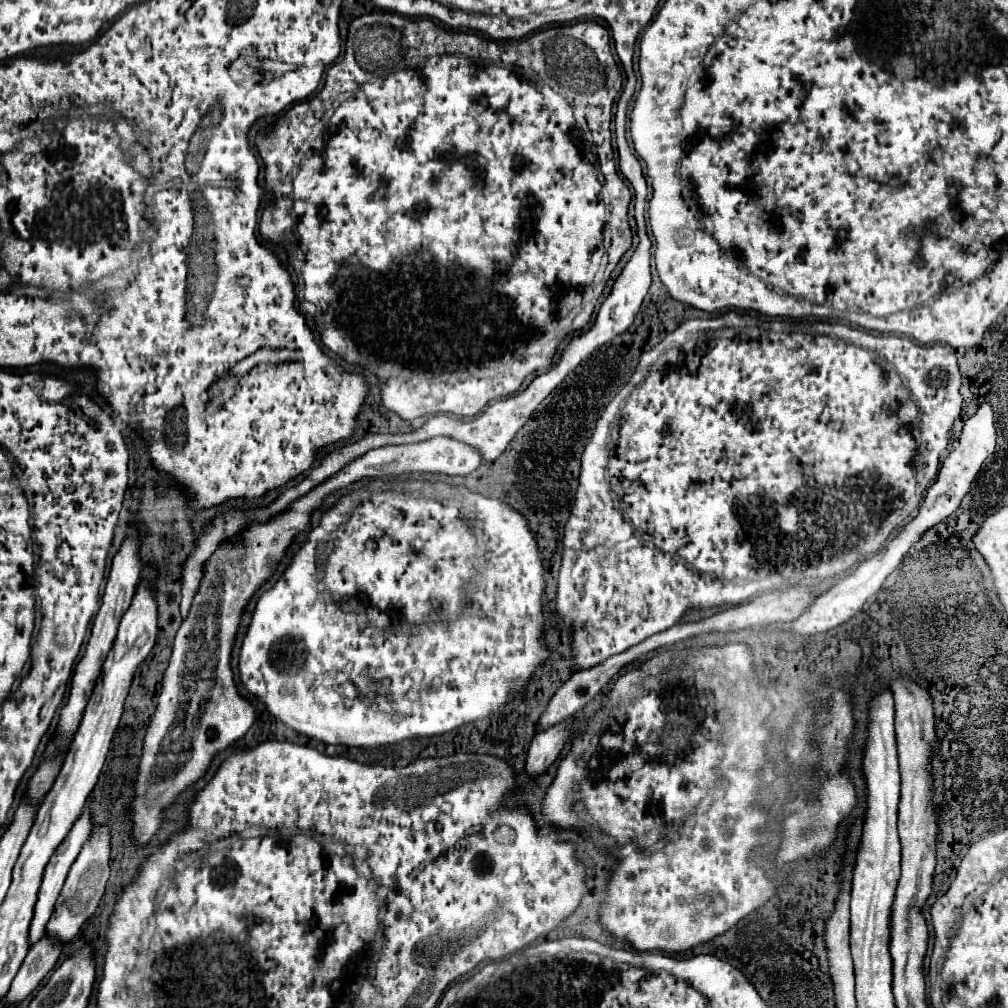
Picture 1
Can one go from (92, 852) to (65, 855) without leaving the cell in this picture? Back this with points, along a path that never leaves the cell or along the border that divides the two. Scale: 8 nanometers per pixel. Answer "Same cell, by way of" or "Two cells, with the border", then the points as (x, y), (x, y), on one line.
Two cells, with the border (46, 933), (47, 923), (53, 914), (71, 865), (79, 856), (81, 849), (93, 834), (93, 831)

